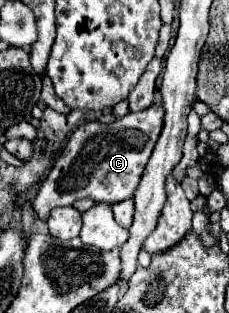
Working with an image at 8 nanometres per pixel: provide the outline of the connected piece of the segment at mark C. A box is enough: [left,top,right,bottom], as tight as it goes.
[32,103,164,221]

